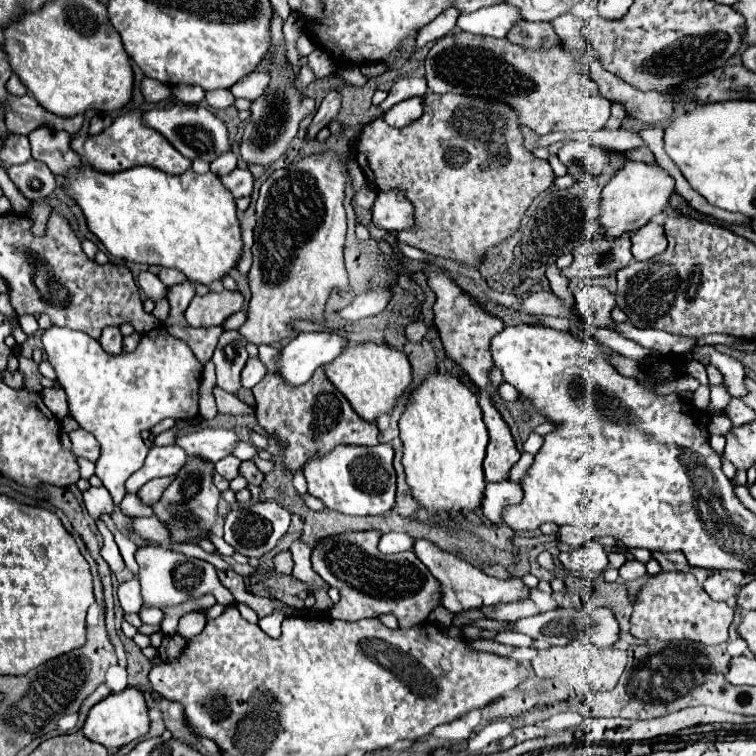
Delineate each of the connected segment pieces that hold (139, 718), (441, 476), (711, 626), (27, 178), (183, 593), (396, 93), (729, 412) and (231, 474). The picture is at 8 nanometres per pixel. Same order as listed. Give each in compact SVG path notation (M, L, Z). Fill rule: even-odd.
M125 688L123 692L109 694L105 700L101 700L89 710L87 720L83 724L83 734L93 742L103 744L107 750L121 748L137 738L143 738L147 732L149 732L149 716L147 716L145 698L143 692L135 688Z
M435 372L413 392L401 420L403 468L415 502L429 514L477 510L485 496L483 458L489 442L477 396L455 376Z
M667 572L651 576L637 592L633 602L629 634L639 640L691 640L701 644L727 642L727 630L734 618L735 608L715 602L703 592L703 586L691 572Z
M29 160L27 164L11 166L7 174L15 182L19 192L31 202L39 202L47 198L57 186L55 176L51 176L51 170L45 164L39 164L37 160Z
M151 544L139 546L135 552L135 560L139 564L139 582L141 582L143 602L149 606L157 606L157 608L177 606L177 604L187 602L195 594L207 594L207 592L211 592L223 606L235 604L233 594L219 582L217 570L205 560L189 558L165 546L151 546Z
M399 78L399 80L393 84L393 88L391 88L389 96L385 98L385 102L381 104L381 110L385 112L385 110L389 110L391 106L395 106L397 102L407 100L407 98L425 96L425 92L427 92L427 82L425 82L425 78Z
M731 398L729 404L725 406L723 414L725 414L735 426L739 426L739 424L747 424L747 422L755 420L755 412L753 412L749 406L745 406L739 398Z
M225 456L223 460L215 462L215 472L219 472L225 480L233 480L235 476L239 476L239 464L241 464L239 458Z

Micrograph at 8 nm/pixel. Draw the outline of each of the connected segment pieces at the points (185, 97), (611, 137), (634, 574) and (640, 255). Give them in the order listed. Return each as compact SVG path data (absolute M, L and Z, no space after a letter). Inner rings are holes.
M175 86L173 96L185 104L201 104L205 98L205 90L199 86Z
M622 128L615 131L595 131L591 143L601 148L611 148L622 153L645 145L639 135Z
M627 560L621 568L619 568L619 576L621 576L621 580L625 580L625 582L631 582L631 580L637 580L637 578L641 578L641 576L645 576L647 572L645 572L645 564L641 564L641 562L637 562L637 560Z
M651 222L651 224L645 224L643 228L639 228L631 236L631 242L633 242L635 260L649 260L667 248L667 238L665 238L663 226L657 222Z

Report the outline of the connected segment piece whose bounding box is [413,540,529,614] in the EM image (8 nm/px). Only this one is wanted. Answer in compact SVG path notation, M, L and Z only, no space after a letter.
M417 540L413 544L413 552L429 568L429 572L437 578L437 582L441 586L441 604L453 614L463 612L463 610L473 610L473 608L479 608L479 606L507 604L507 602L517 602L517 600L529 598L529 588L523 584L521 578L515 578L515 576L505 578L505 580L491 578L483 570L473 568L471 564L459 560L457 556L451 556L449 552L439 550L429 540Z

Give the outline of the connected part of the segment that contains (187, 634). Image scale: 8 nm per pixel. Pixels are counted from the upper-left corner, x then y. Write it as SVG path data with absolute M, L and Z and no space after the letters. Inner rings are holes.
M201 612L185 614L185 616L179 620L177 634L183 636L183 638L193 638L193 636L197 636L197 634L205 628L205 622L207 622L207 618L205 618Z

